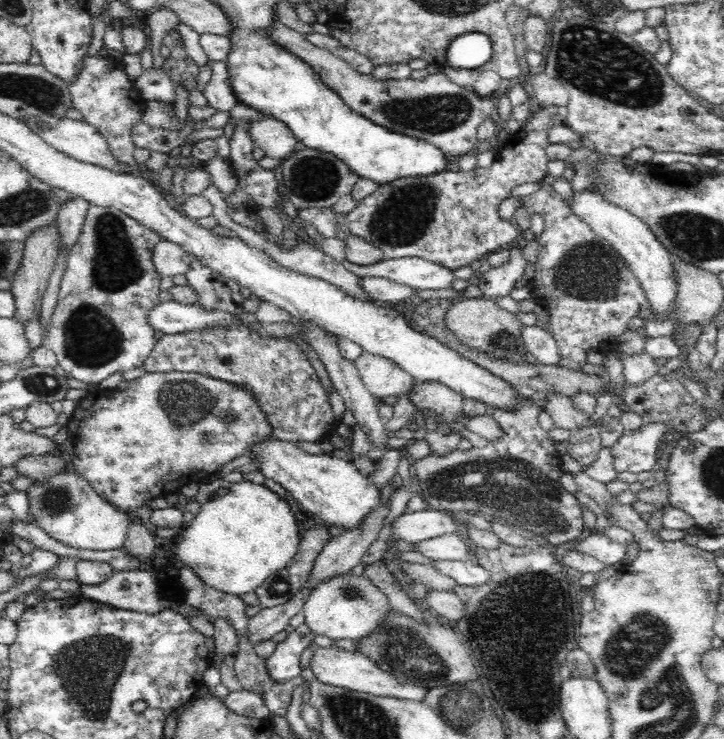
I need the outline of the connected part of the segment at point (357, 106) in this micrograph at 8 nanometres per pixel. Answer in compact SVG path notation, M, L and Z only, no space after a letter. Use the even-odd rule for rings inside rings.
M278 21L269 24L267 38L306 62L354 112L392 132L429 142L451 158L475 152L478 127L496 113L492 98L476 94L473 87L454 84L446 74L429 74L424 80L377 80L371 73L357 72L346 60L314 45L302 33Z

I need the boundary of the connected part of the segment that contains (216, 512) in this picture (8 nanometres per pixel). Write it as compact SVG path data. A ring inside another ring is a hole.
M246 481L231 484L228 492L222 496L214 494L213 497L200 506L200 512L194 516L192 521L188 522L184 529L185 531L182 536L176 537L173 540L176 546L176 548L174 548L176 558L186 566L189 566L204 584L216 590L221 590L226 594L234 594L235 596L242 596L242 594L246 594L246 592L255 592L255 588L258 588L258 585L262 584L270 574L275 573L277 570L280 570L282 567L286 566L286 564L290 563L290 560L297 554L300 543L300 530L298 530L296 518L285 497L278 495L276 491L270 490L265 484L252 484L252 482Z

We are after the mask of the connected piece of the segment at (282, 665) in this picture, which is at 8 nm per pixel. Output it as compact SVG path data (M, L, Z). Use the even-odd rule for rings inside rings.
M293 631L284 642L277 643L273 654L265 660L272 681L280 683L300 676L300 654L308 645L314 644L313 637L312 632L304 637Z

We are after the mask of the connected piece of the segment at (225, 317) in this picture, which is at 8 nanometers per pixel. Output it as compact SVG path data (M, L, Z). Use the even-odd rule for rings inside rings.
M171 300L160 301L148 314L148 319L154 330L162 330L164 334L180 334L218 325L229 327L237 321L235 316L223 310L204 310L199 303L188 306Z

